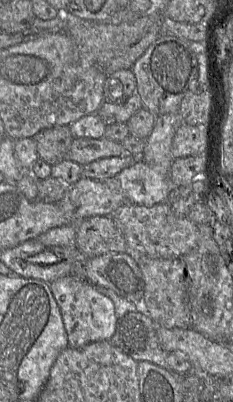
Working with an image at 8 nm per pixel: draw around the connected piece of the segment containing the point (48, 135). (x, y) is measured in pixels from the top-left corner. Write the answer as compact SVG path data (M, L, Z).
M68 126L44 129L33 139L40 160L51 166L67 158L74 136Z

